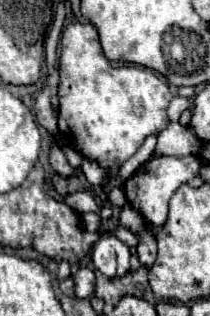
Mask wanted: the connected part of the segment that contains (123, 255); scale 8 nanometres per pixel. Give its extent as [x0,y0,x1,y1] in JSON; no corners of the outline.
[92,233,130,277]

